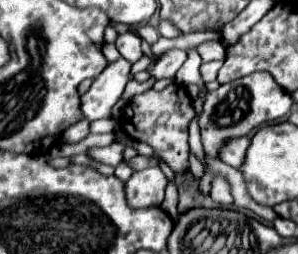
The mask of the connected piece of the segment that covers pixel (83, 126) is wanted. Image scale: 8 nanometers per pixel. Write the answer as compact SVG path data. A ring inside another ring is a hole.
M83 119L75 125L69 127L66 131L64 131L62 134L62 138L67 144L77 143L87 137L89 132L90 121Z

